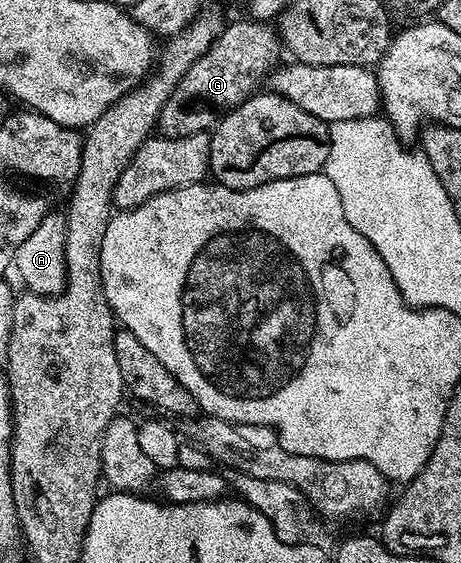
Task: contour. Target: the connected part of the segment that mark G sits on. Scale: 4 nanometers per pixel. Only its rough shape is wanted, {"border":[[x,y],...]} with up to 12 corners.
{"border":[[227,22],[190,66],[157,134],[209,132],[279,66],[269,22]]}

